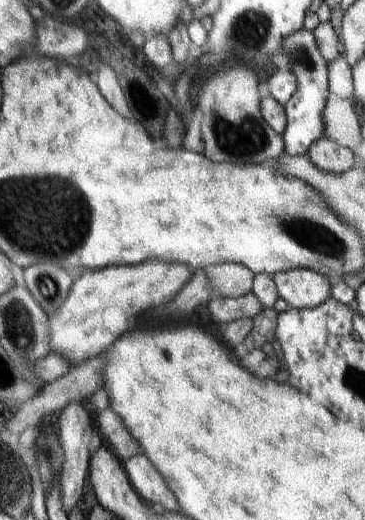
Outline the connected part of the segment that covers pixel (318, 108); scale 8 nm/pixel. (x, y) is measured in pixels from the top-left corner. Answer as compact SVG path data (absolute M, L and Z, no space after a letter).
M299 29L287 37L281 39L281 52L285 53L291 61L291 73L297 77L297 89L291 99L284 105L287 125L281 139L283 139L284 151L293 157L308 155L309 147L325 135L323 125L323 107L327 105L329 97L328 66L323 55L319 53L315 45L313 30Z

